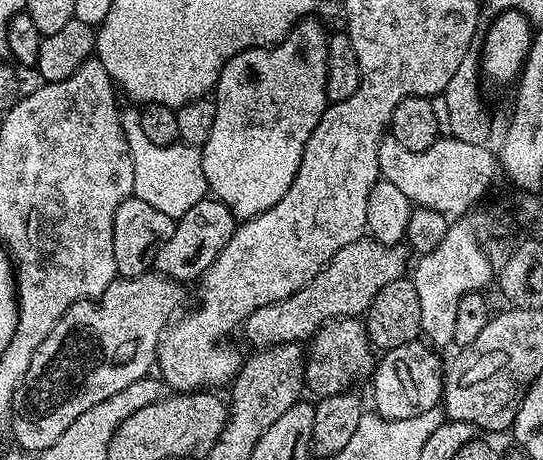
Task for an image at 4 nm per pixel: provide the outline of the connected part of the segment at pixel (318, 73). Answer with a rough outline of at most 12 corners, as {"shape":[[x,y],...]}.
{"shape":[[304,18],[213,89],[210,195],[277,206],[327,109],[329,32]]}

